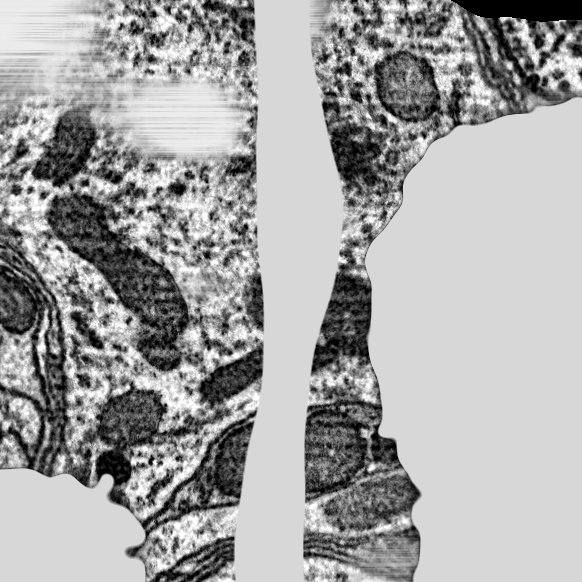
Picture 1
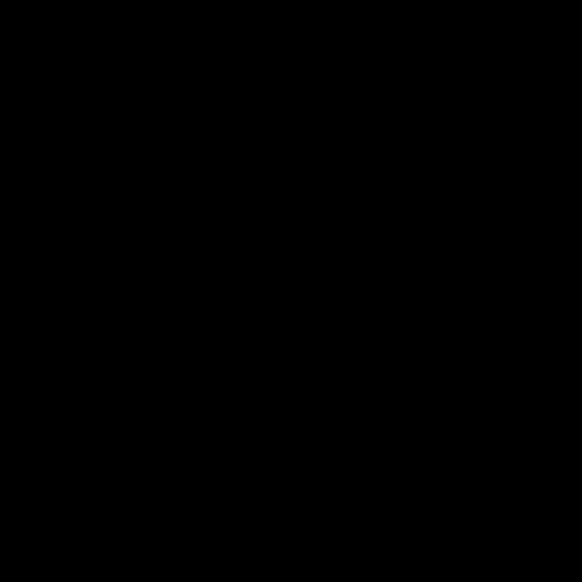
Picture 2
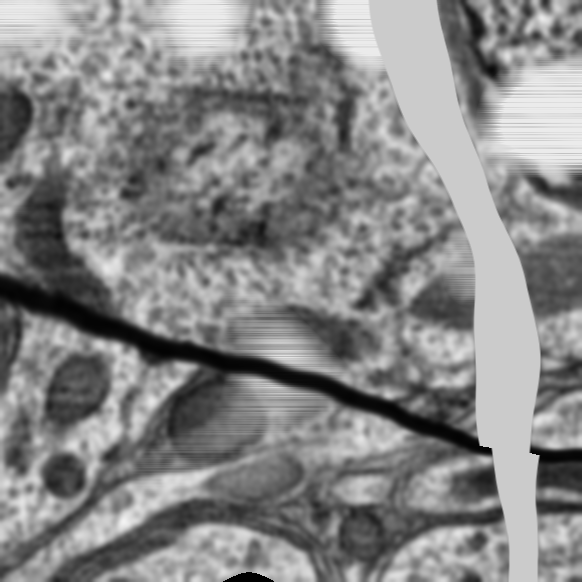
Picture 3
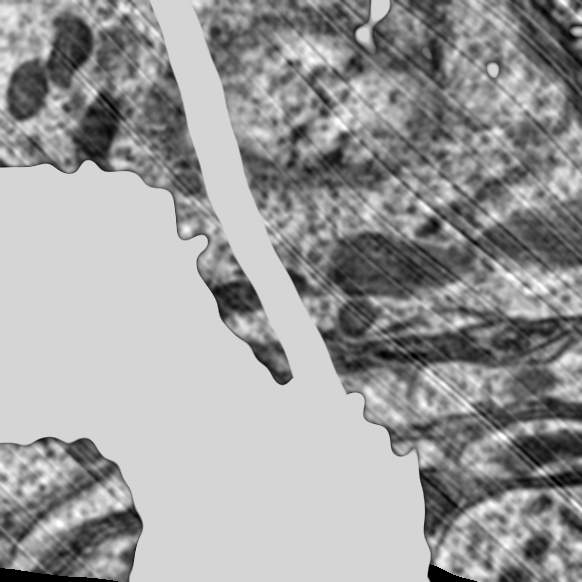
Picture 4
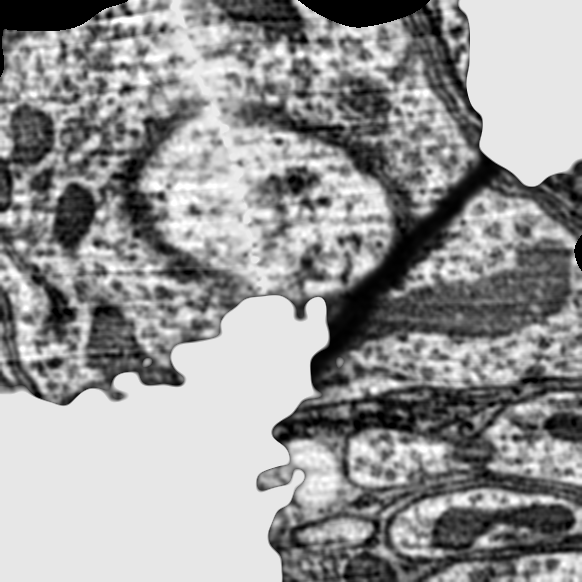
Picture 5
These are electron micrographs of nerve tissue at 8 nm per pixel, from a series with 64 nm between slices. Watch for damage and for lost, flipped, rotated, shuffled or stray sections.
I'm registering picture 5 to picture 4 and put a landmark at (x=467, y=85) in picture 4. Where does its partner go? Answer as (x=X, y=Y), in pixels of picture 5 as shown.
(x=415, y=191)

